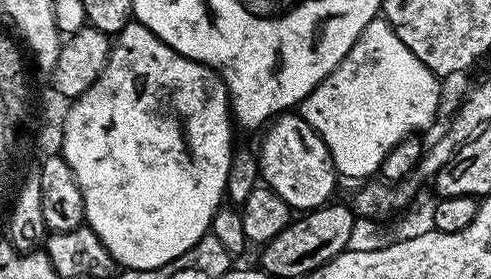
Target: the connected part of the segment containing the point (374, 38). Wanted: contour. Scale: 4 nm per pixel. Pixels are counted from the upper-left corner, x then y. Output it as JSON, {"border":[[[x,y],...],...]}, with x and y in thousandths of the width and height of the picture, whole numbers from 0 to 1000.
{"border":[[[766,61],[739,104],[717,176],[688,222],[674,269],[664,272],[640,330],[615,358],[611,409],[660,505],[660,520],[668,520],[682,616],[690,631],[707,627],[713,642],[737,649],[776,602],[782,563],[790,563],[809,513],[817,513],[837,477],[851,477],[843,470],[864,466],[882,434],[892,366],[900,355],[892,297],[894,272],[874,254],[847,204],[847,190],[839,190],[839,176],[815,147],[784,65]]]}

